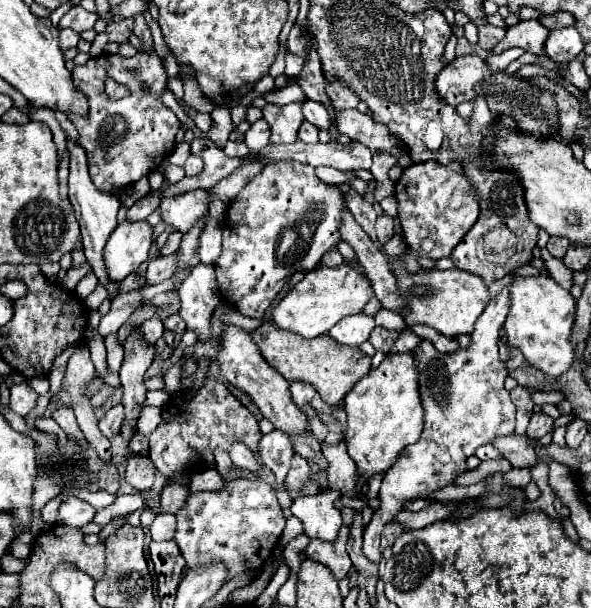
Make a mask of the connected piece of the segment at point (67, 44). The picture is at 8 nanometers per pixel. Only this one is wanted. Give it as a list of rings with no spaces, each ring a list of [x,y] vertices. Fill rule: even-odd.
[[[61,30],[61,50],[69,50],[69,48],[75,48],[77,42],[79,42],[79,32],[75,30]]]

